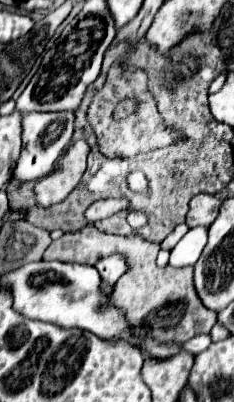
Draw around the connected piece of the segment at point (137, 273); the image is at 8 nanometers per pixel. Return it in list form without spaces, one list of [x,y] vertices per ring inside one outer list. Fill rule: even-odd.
[[[90,224],[74,234],[70,232],[54,240],[44,252],[44,260],[60,260],[60,262],[76,262],[76,264],[94,266],[98,260],[110,254],[126,256],[128,270],[114,284],[114,290],[108,296],[108,302],[114,308],[124,312],[126,322],[130,322],[134,336],[142,340],[180,344],[194,338],[196,334],[210,332],[210,328],[218,320],[218,314],[208,310],[202,304],[202,300],[198,300],[198,294],[194,290],[194,280],[192,280],[192,268],[158,268],[156,256],[159,250],[159,244],[144,240],[140,234],[130,234],[130,236],[106,234],[96,230]]]

